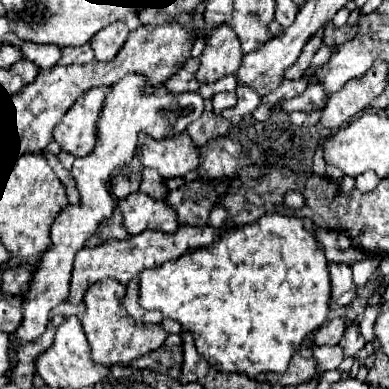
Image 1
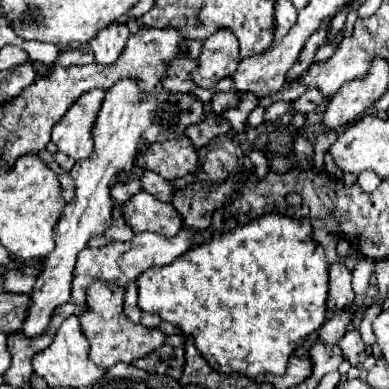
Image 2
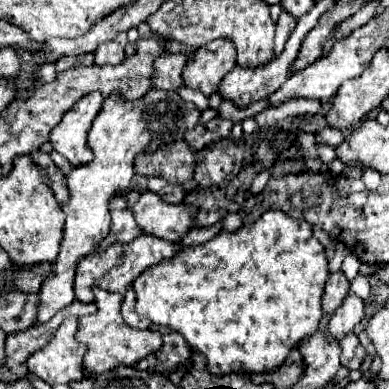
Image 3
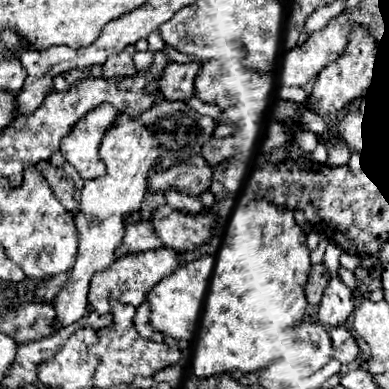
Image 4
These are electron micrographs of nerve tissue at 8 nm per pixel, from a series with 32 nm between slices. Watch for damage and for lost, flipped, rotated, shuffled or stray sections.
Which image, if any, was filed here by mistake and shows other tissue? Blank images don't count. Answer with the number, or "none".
none

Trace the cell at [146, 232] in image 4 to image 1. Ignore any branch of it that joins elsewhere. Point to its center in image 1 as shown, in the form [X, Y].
[114, 229]

